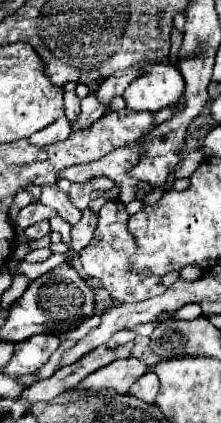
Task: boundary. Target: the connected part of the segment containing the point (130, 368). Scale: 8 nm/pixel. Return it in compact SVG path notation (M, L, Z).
M125 358L125 360L115 360L109 366L103 366L101 370L89 374L85 380L79 382L77 388L81 390L101 390L101 388L113 388L117 392L127 392L135 380L139 380L145 372L149 372L151 366L147 366L139 358Z

